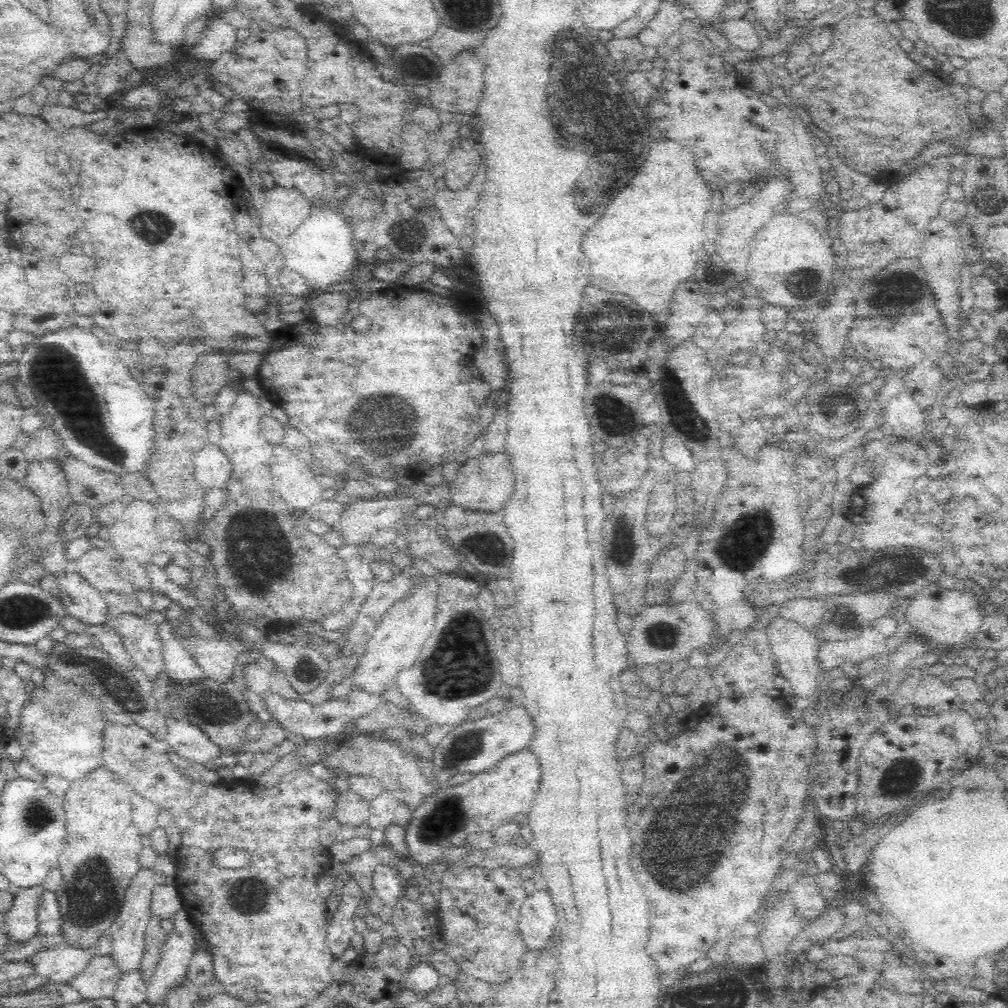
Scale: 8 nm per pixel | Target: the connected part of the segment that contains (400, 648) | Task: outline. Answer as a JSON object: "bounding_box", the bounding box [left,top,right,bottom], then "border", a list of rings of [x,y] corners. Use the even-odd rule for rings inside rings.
{"bounding_box":[350,574,441,694],"border":[[[435,574],[419,575],[412,580],[410,590],[394,602],[377,624],[372,638],[368,641],[366,652],[350,681],[354,688],[378,694],[395,689],[396,674],[402,668],[408,668],[416,662],[422,644],[435,629],[440,589],[441,580],[436,578]]]}

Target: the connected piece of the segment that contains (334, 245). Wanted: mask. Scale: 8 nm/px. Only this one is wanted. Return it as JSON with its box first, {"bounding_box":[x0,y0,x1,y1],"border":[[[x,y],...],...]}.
{"bounding_box":[284,210,359,293],"border":[[[314,210],[308,220],[288,238],[284,248],[284,262],[288,268],[300,272],[312,293],[337,288],[342,279],[349,277],[359,258],[354,246],[350,222],[332,210]]]}

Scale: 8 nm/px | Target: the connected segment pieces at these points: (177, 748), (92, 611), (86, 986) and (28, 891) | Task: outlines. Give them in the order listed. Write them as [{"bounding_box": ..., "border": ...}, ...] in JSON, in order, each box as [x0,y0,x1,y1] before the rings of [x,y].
[{"bounding_box":[168,720,224,764],"border":[[[170,720],[168,722],[168,742],[174,752],[180,752],[182,758],[194,760],[204,764],[208,760],[218,761],[224,757],[223,750],[218,745],[212,743],[208,736],[200,728],[186,722]]]},{"bounding_box":[58,571,109,625],"border":[[[72,571],[59,582],[58,599],[68,616],[85,625],[106,625],[109,622],[108,606],[100,593],[90,586],[82,576]]]},{"bounding_box":[67,955,120,1000],"border":[[[97,955],[78,976],[67,984],[74,987],[84,1000],[112,998],[116,990],[120,973],[111,958]]]},{"bounding_box":[6,884,45,941],"border":[[[38,884],[29,888],[16,888],[16,900],[14,908],[6,916],[7,939],[16,941],[28,941],[39,933],[40,900],[45,892],[44,884]]]}]

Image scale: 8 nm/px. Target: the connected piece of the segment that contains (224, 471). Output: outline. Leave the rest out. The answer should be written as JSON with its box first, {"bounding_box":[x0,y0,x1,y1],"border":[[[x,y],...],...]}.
{"bounding_box":[193,440,234,488],"border":[[[216,440],[206,444],[193,458],[195,476],[206,488],[223,488],[232,480],[234,465]]]}

